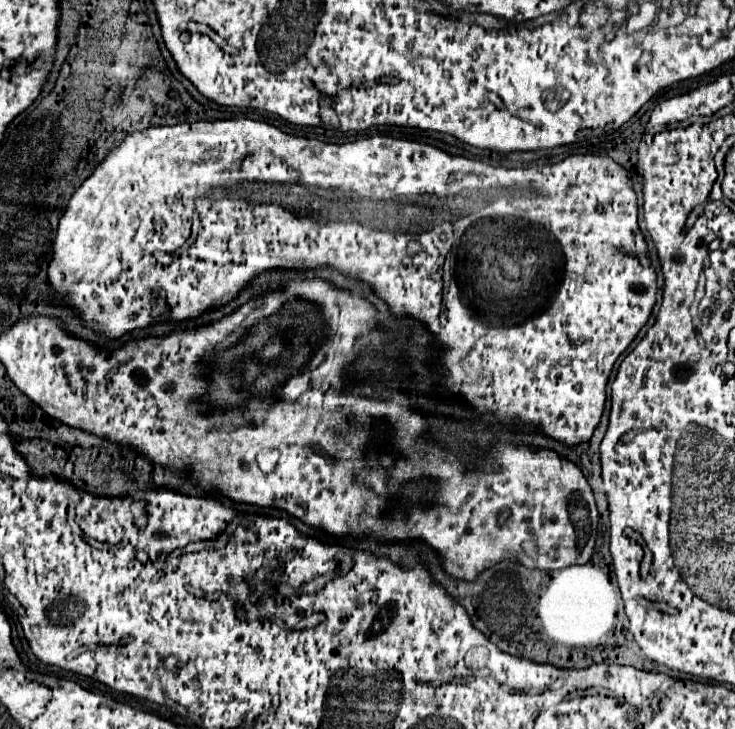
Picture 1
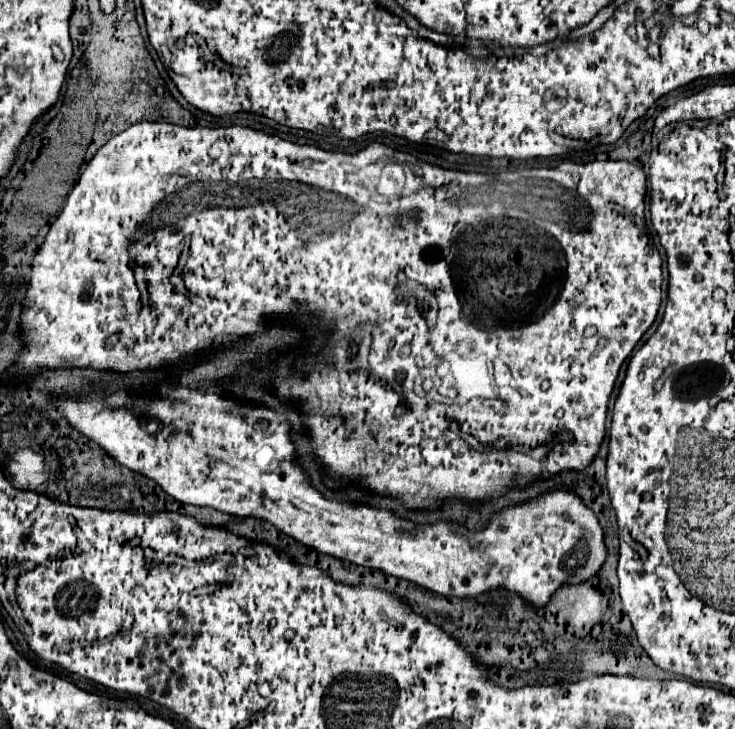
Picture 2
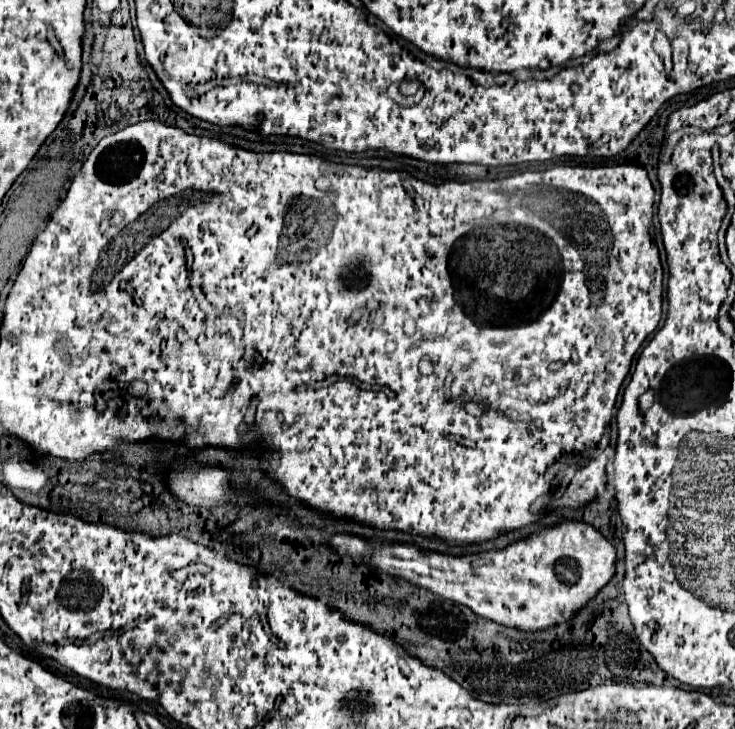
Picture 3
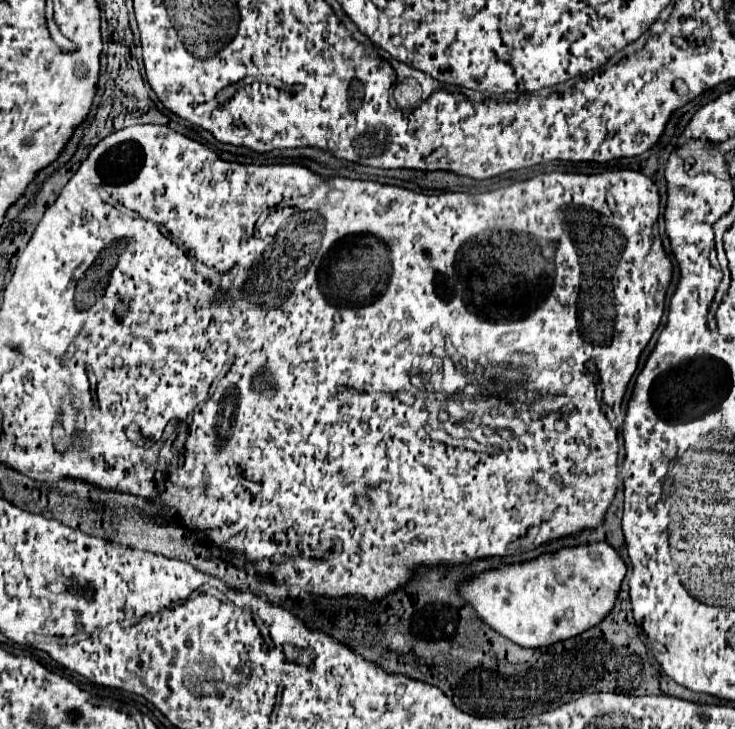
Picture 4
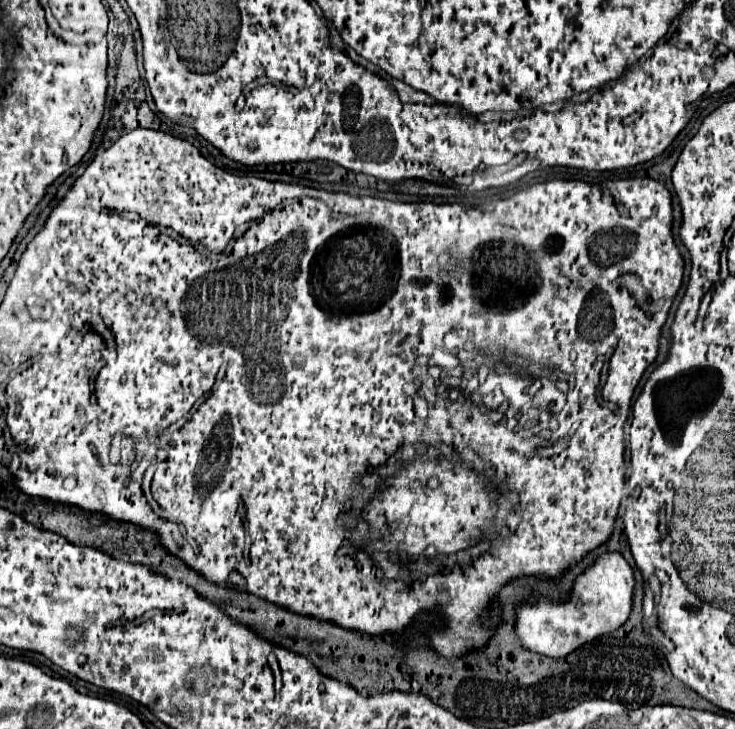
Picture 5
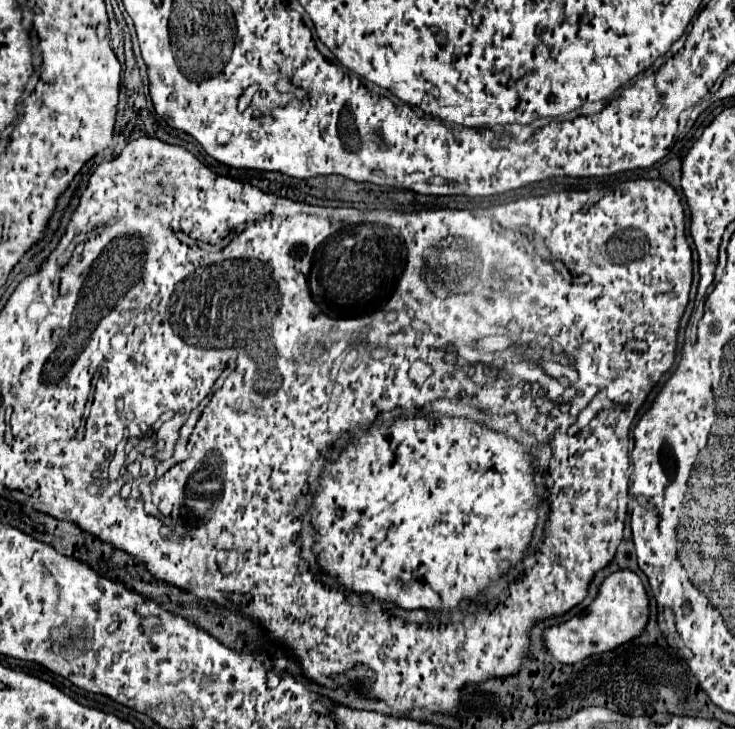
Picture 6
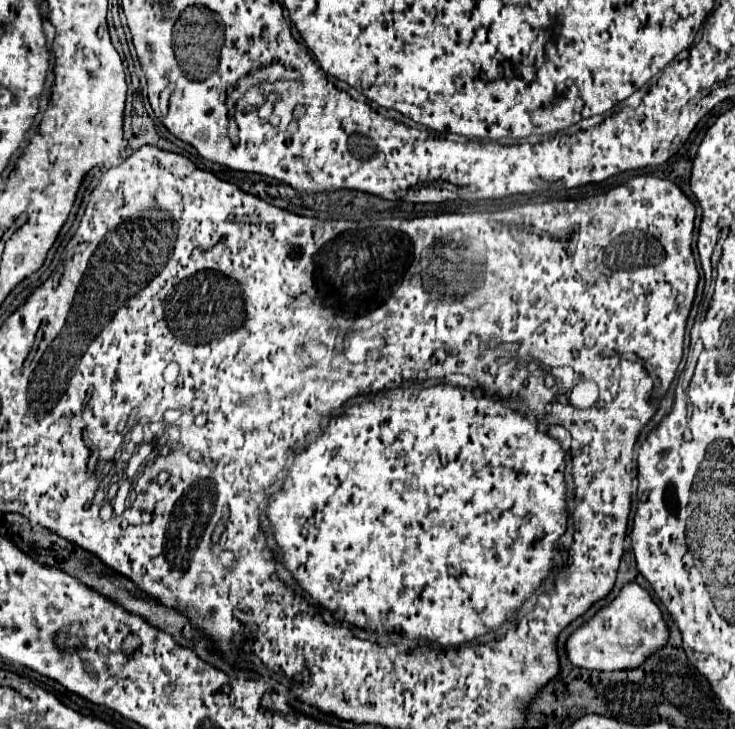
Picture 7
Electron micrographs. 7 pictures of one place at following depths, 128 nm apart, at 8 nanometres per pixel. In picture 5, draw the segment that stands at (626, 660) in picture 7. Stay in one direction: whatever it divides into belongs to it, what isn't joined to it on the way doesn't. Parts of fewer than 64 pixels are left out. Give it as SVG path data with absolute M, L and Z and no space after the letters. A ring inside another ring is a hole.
M604 552L580 576L576 576L570 598L540 598L538 602L518 604L514 610L516 636L530 652L550 658L566 656L584 642L620 628L628 620L632 608L632 592L634 574L630 564L620 552Z

